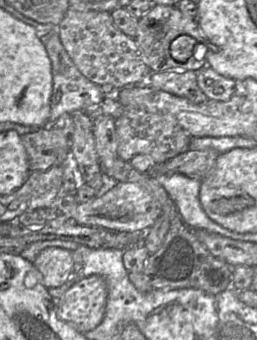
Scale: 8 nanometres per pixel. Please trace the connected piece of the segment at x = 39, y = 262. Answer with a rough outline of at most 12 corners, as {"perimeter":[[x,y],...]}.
{"perimeter":[[42,250],[34,261],[46,288],[65,284],[72,252]]}

